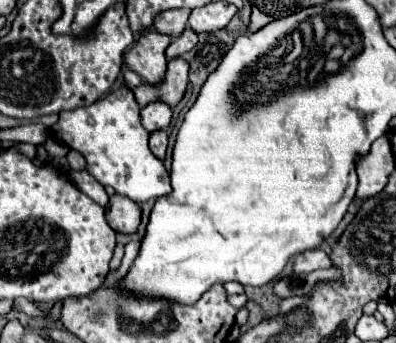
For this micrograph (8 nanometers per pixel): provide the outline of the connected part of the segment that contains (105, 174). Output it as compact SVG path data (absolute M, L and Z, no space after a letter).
M119 87L93 105L61 111L51 133L55 139L63 141L69 149L79 151L87 159L87 173L101 185L113 187L119 195L131 197L135 203L145 203L167 195L171 191L171 183L163 161L159 161L147 145L149 133L139 121L139 109L141 107L137 105L133 91Z

